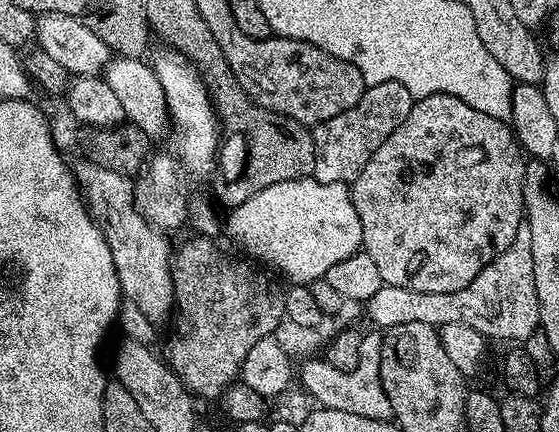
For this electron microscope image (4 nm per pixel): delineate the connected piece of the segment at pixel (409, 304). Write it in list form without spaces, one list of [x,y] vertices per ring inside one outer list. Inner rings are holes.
[[[522,223],[518,227],[518,235],[514,235],[514,243],[510,243],[510,247],[506,247],[506,251],[499,253],[489,265],[482,267],[482,271],[478,271],[478,275],[470,279],[462,291],[410,291],[406,287],[384,284],[378,295],[366,302],[366,309],[369,319],[376,324],[373,326],[384,331],[406,323],[426,323],[437,327],[446,323],[466,323],[493,342],[522,343],[540,328],[530,231]]]

